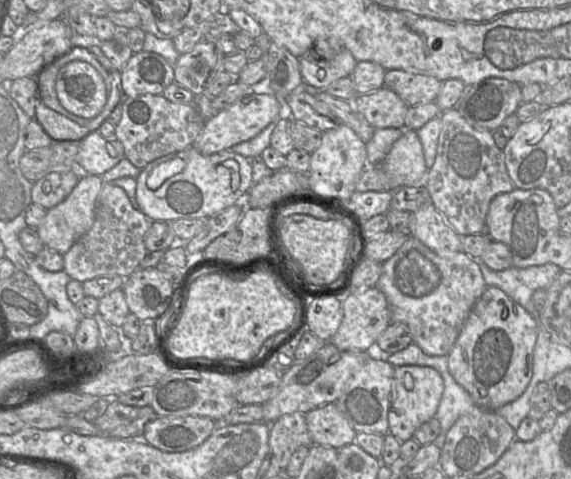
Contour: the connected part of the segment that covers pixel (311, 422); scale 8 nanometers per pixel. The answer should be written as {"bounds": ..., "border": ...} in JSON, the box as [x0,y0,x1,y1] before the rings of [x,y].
{"bounds":[305,402,356,450],"border":[[[335,402],[317,407],[305,414],[312,444],[336,450],[355,442],[356,431]]]}

